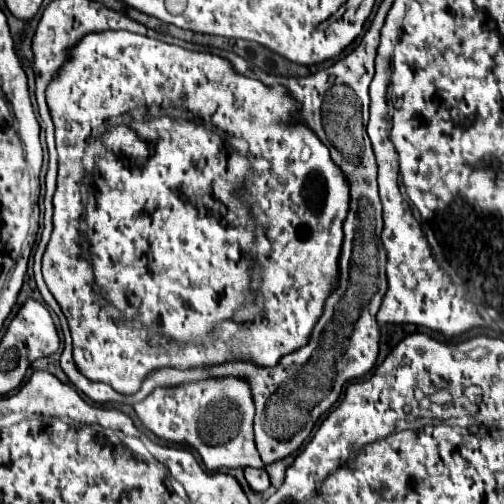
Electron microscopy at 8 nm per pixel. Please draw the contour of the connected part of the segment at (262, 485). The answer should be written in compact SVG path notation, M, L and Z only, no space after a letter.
M246 467L246 469L244 469L244 477L246 477L248 485L250 485L254 491L258 491L258 493L262 493L262 491L266 491L266 489L270 487L270 481L268 481L268 473L266 473L264 469Z

